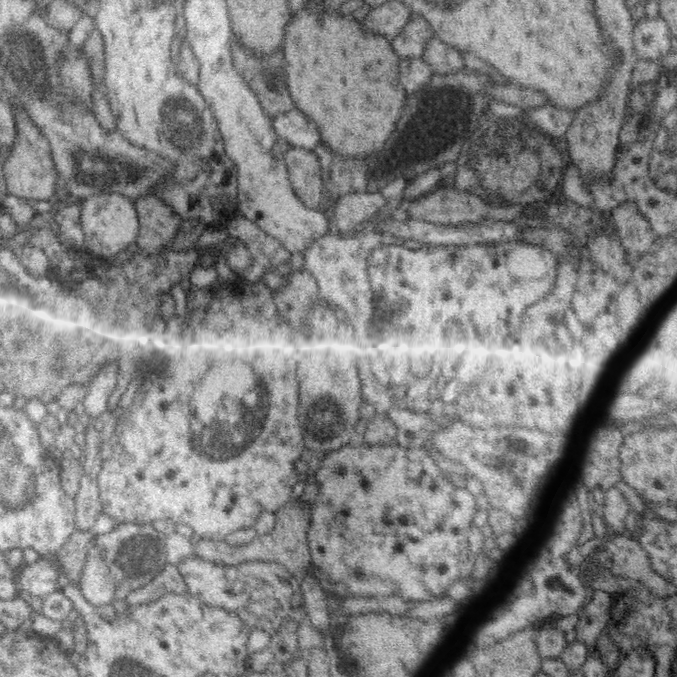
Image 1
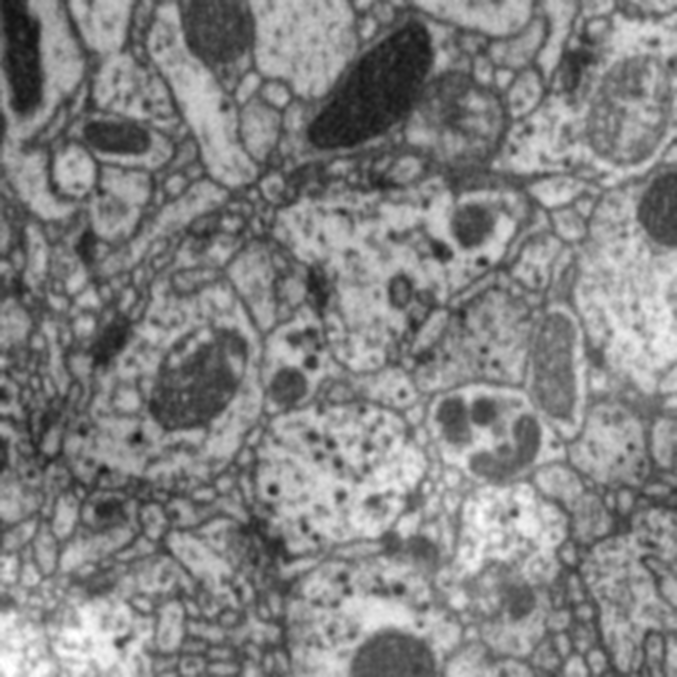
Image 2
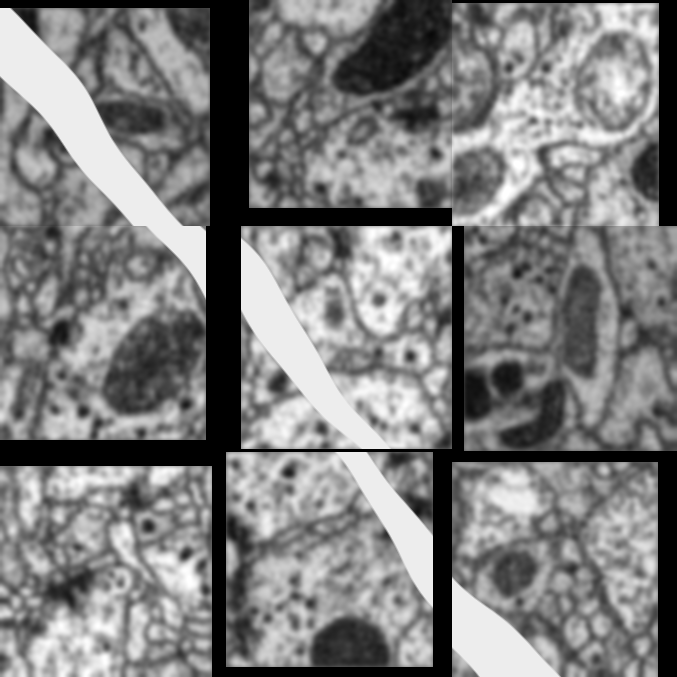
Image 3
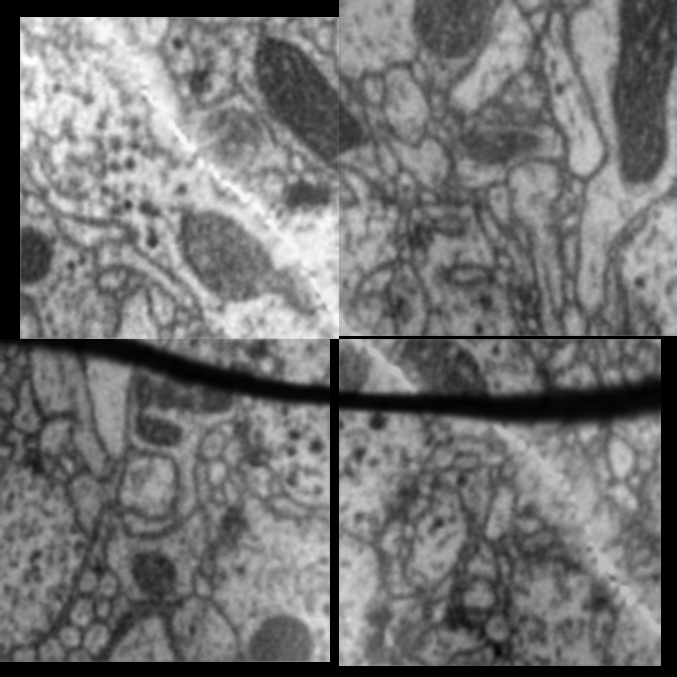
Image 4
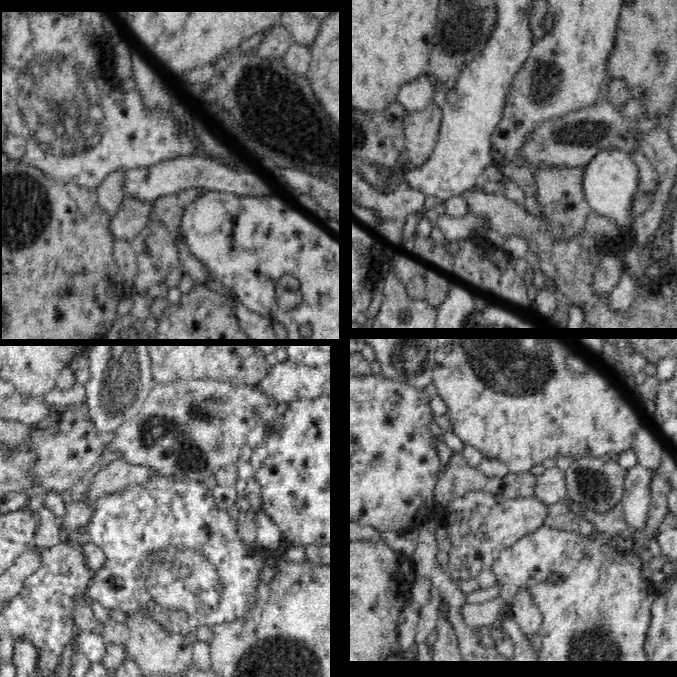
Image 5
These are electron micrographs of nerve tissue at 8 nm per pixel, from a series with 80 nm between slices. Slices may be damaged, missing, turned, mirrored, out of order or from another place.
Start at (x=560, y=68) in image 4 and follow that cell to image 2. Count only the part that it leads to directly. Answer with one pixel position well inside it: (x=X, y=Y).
(x=73, y=173)

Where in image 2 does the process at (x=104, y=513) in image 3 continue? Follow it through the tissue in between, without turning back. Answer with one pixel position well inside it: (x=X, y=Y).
(x=86, y=546)

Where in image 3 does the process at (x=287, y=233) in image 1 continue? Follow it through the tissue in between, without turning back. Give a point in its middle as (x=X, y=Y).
(x=178, y=65)

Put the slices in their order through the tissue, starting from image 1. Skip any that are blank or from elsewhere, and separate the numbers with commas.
1, 5, 2, 3, 4

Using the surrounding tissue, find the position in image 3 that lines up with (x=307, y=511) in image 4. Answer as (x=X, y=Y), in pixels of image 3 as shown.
(x=327, y=521)

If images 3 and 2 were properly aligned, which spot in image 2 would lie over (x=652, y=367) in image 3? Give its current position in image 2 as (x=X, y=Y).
(x=626, y=410)

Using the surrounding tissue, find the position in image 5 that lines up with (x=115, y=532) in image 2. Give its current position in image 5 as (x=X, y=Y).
(x=582, y=503)

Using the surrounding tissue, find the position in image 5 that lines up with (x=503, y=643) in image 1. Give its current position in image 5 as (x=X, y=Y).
(x=163, y=644)

